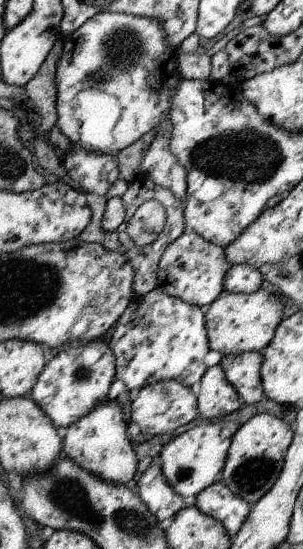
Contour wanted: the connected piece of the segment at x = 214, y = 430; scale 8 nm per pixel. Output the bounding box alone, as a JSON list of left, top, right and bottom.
[160,421,237,501]

